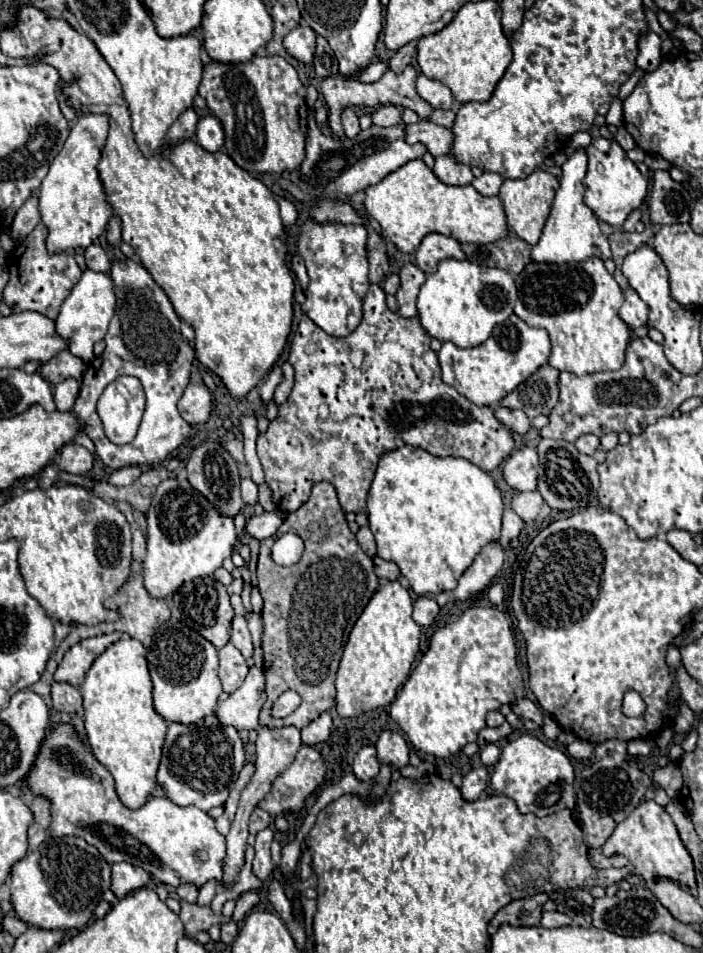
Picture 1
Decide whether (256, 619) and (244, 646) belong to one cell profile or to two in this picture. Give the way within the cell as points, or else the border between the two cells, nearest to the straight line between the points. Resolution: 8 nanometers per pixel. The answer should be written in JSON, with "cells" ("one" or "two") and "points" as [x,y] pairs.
{"cells":"two","points":[[246,620],[252,637],[252,644],[254,648]]}

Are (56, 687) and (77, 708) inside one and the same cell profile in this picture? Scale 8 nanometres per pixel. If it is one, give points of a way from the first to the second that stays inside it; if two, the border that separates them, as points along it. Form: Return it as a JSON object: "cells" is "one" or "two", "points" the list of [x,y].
{"cells":"one","points":[[69,691]]}

